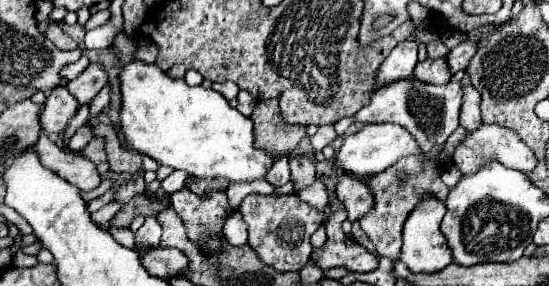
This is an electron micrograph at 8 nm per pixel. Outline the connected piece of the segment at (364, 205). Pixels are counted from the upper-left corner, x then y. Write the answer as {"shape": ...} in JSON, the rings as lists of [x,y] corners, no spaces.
{"shape":[[[340,178],[336,184],[336,196],[346,206],[347,218],[350,222],[358,222],[374,208],[374,199],[368,187],[359,180]]]}

